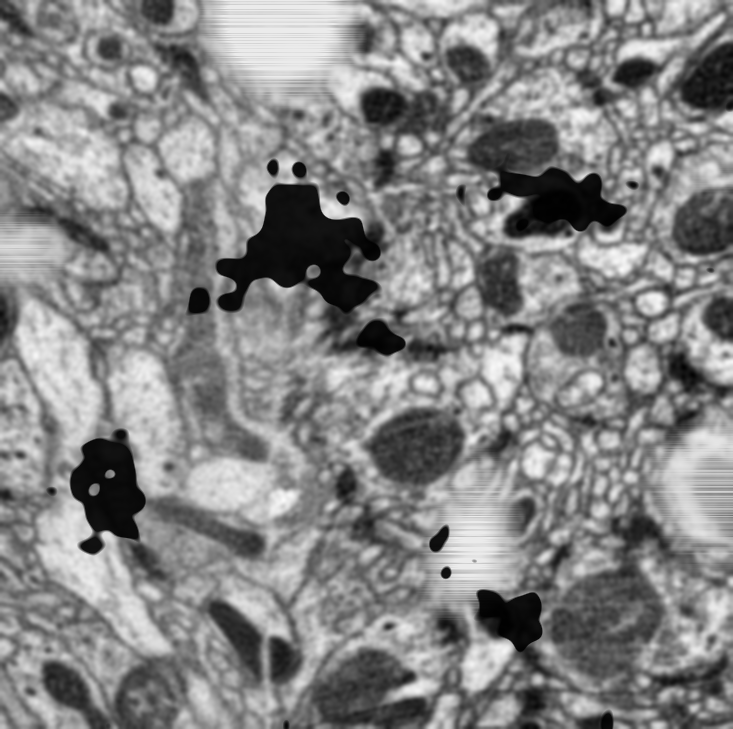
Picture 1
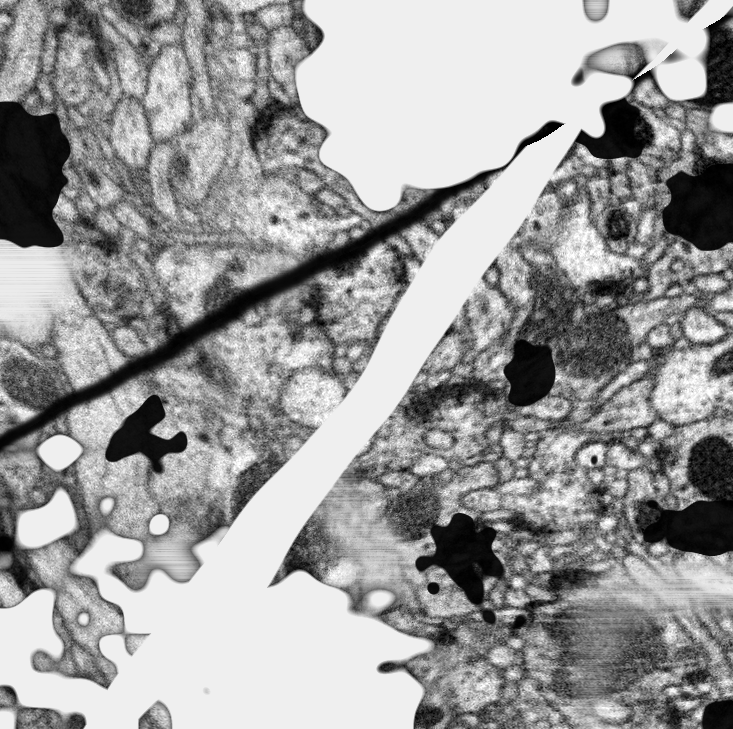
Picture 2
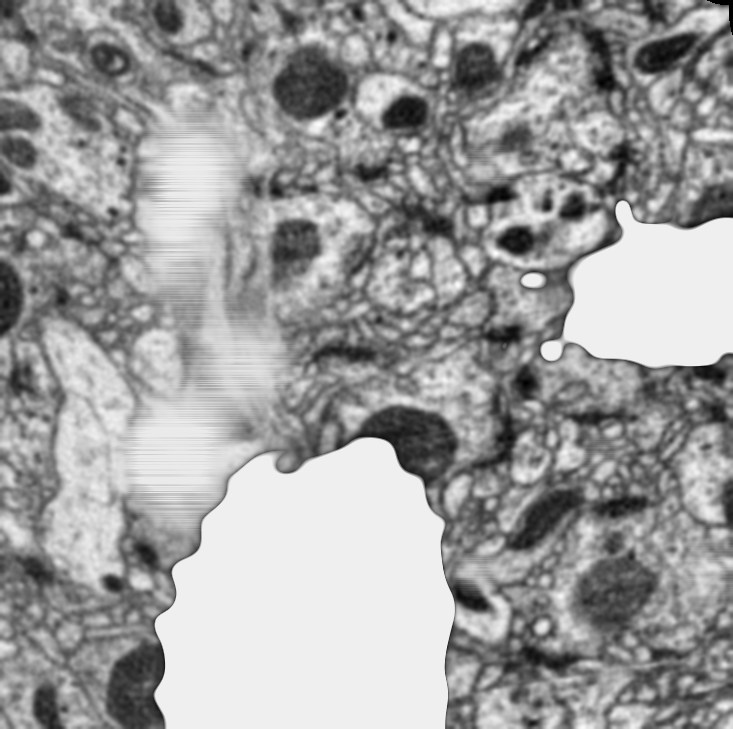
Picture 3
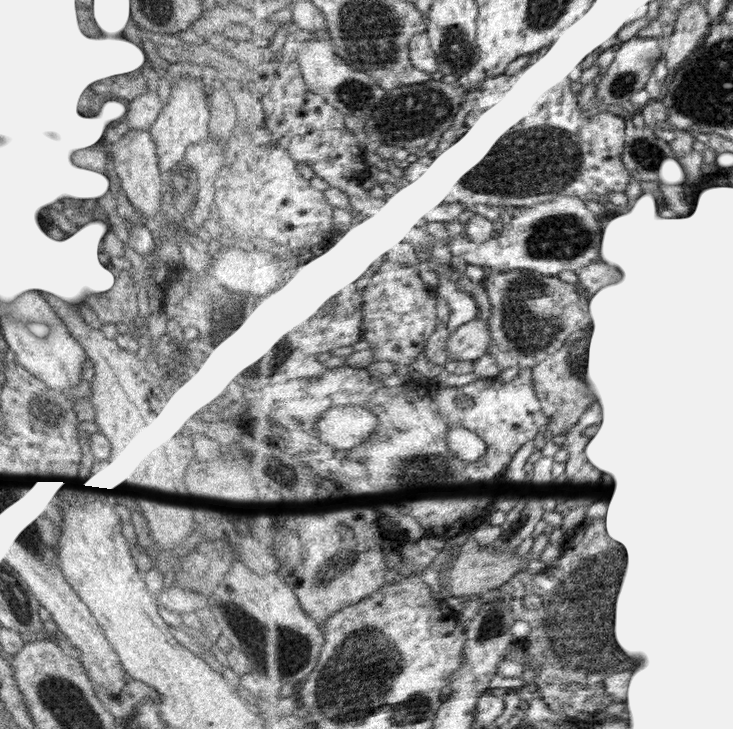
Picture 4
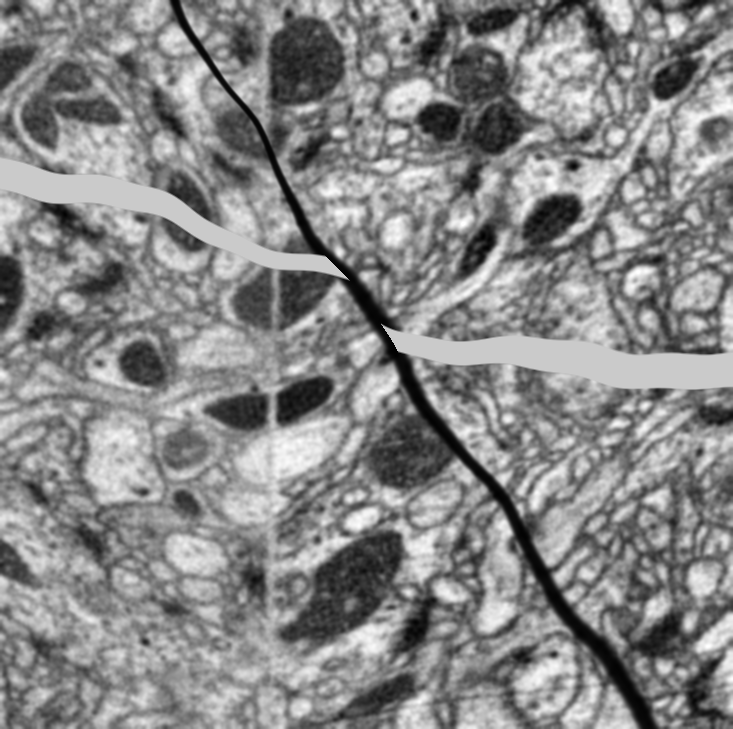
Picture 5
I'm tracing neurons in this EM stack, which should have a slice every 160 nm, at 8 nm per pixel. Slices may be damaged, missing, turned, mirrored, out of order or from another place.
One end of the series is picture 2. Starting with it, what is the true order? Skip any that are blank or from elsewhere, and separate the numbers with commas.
2, 4, 1, 3, 5

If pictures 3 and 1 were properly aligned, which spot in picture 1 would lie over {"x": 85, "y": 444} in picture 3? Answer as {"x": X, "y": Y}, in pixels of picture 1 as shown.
{"x": 68, "y": 463}

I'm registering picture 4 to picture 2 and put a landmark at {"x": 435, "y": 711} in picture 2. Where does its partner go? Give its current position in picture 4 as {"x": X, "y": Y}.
{"x": 433, "y": 702}

